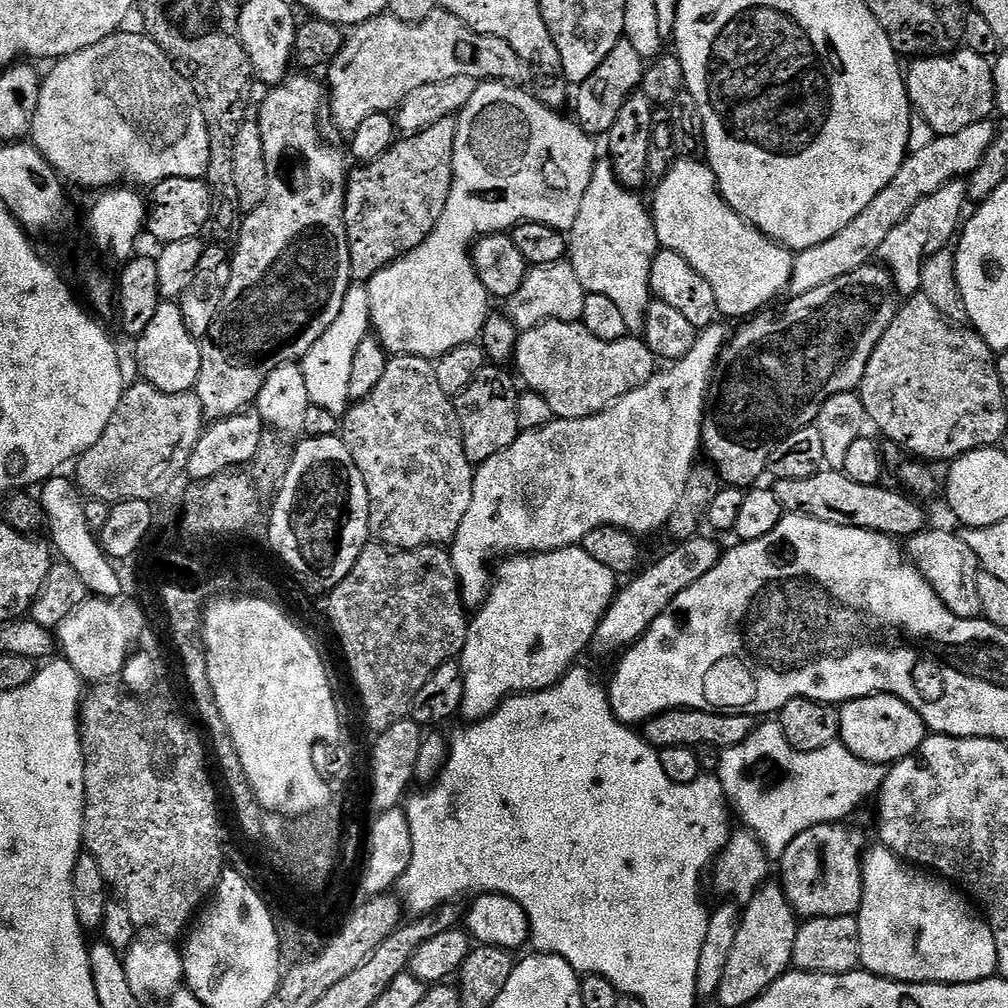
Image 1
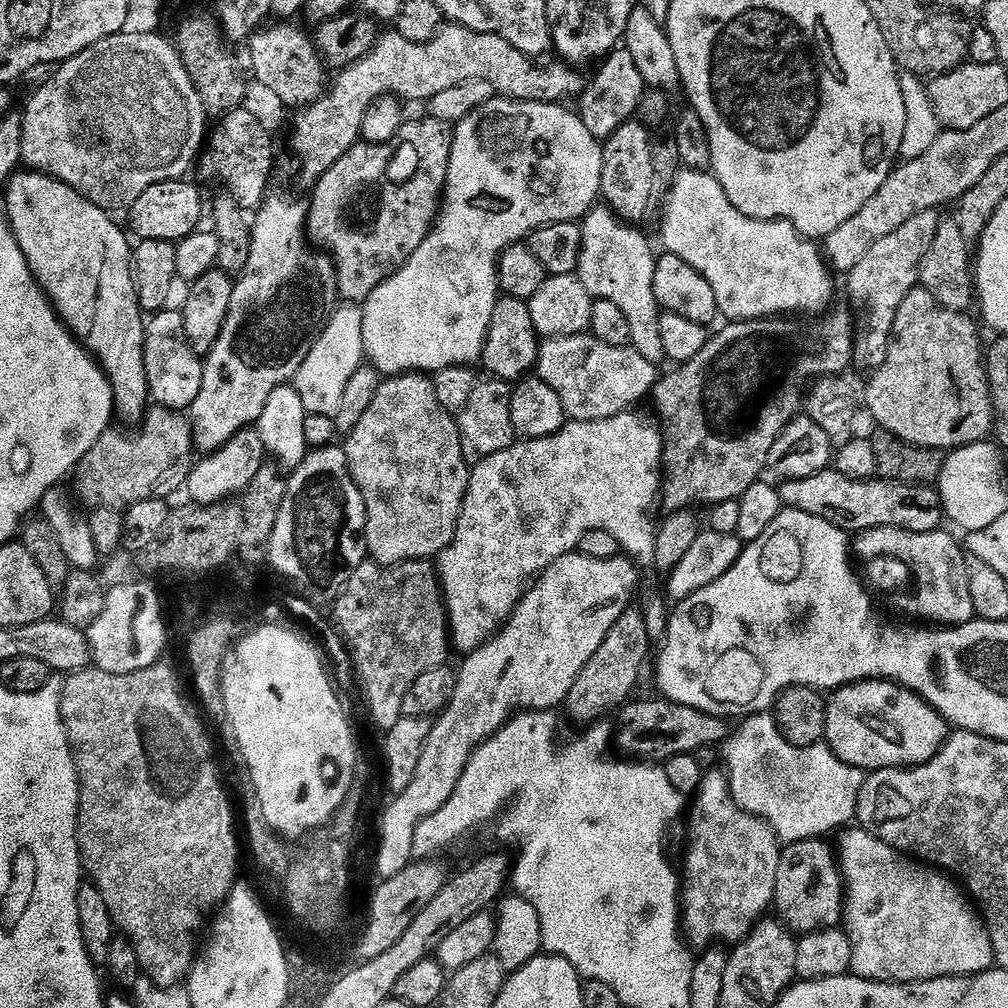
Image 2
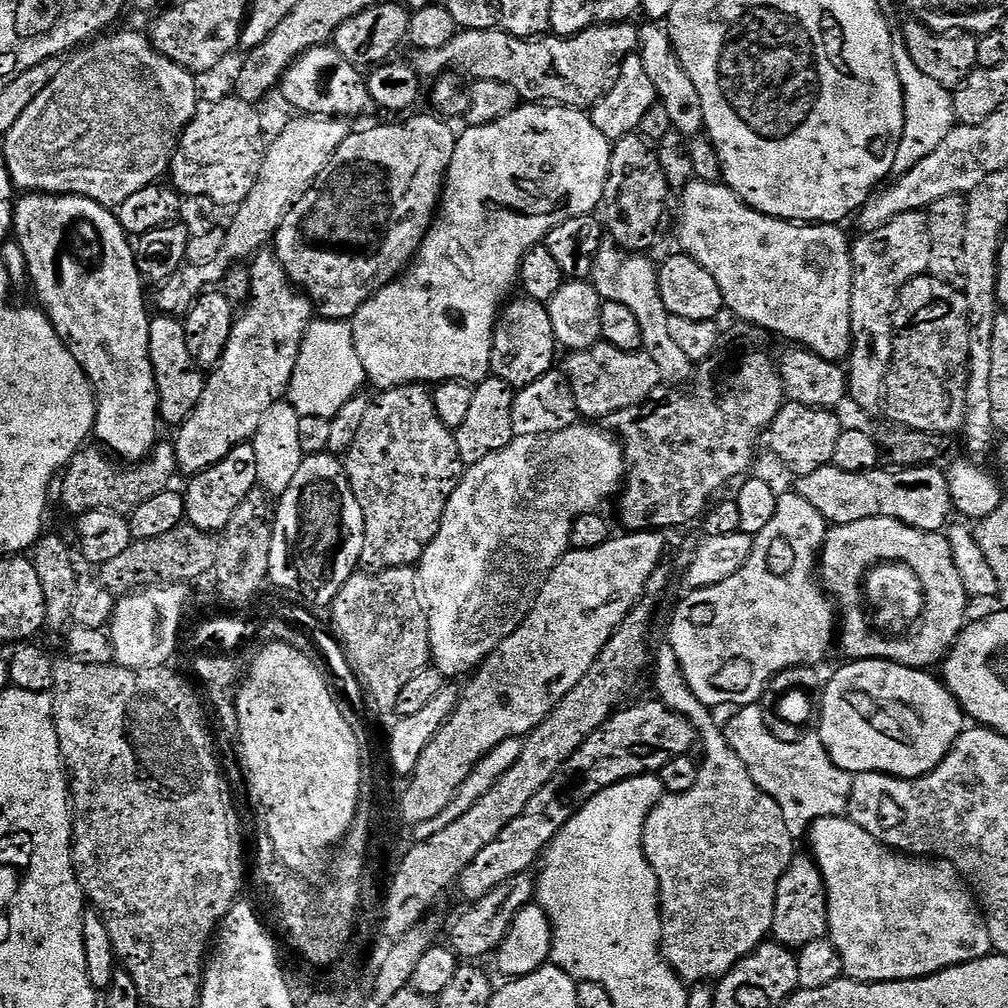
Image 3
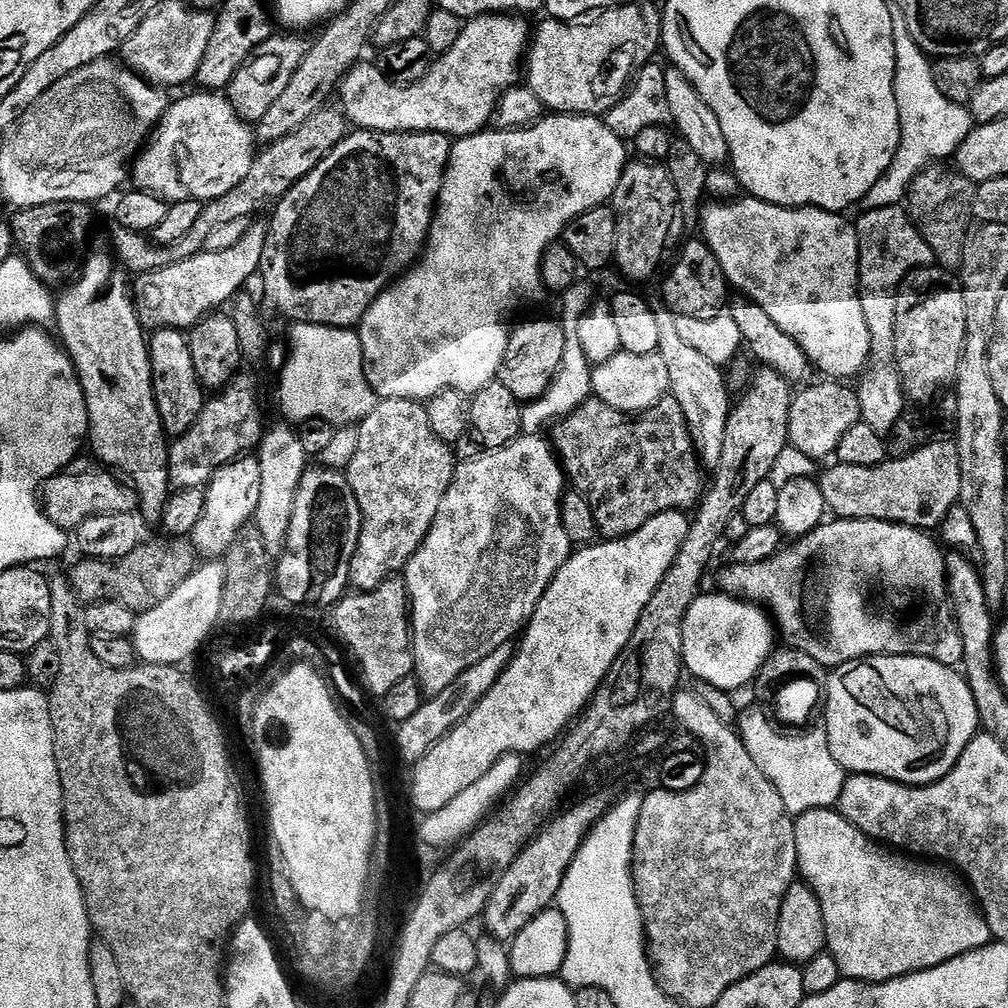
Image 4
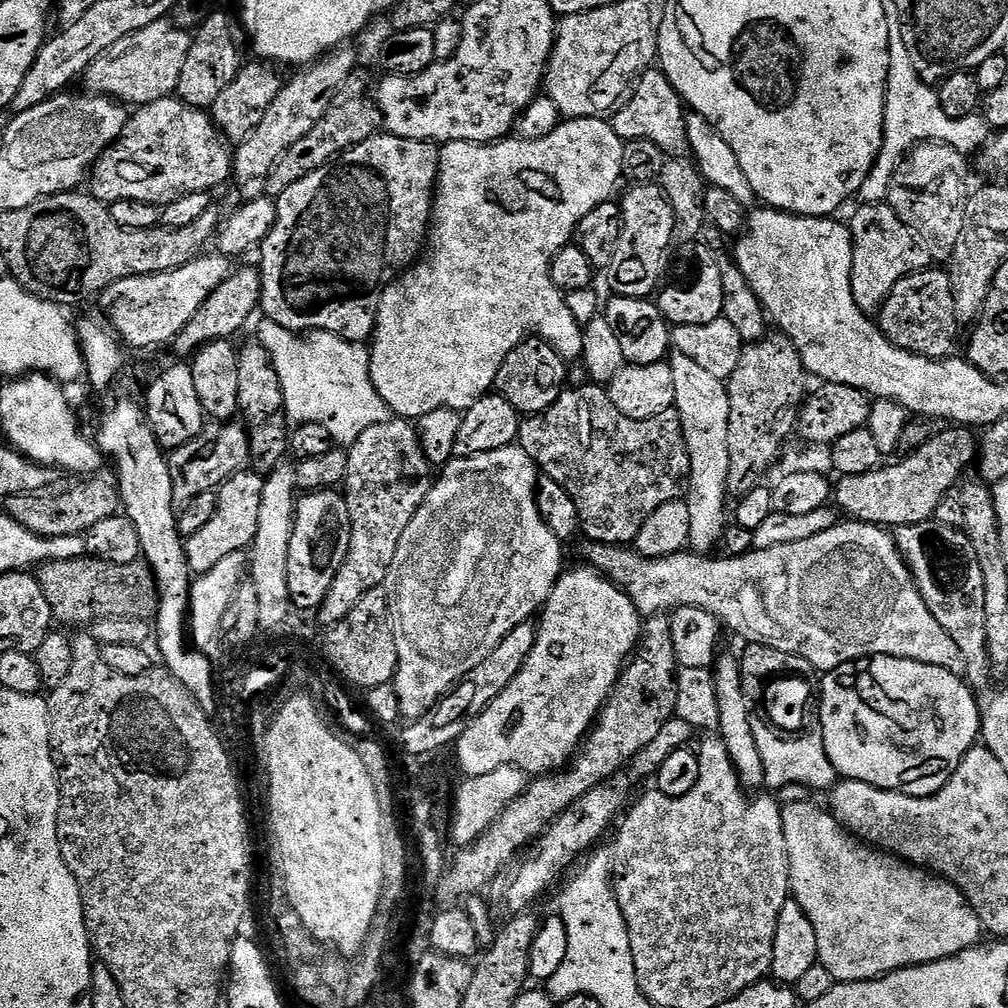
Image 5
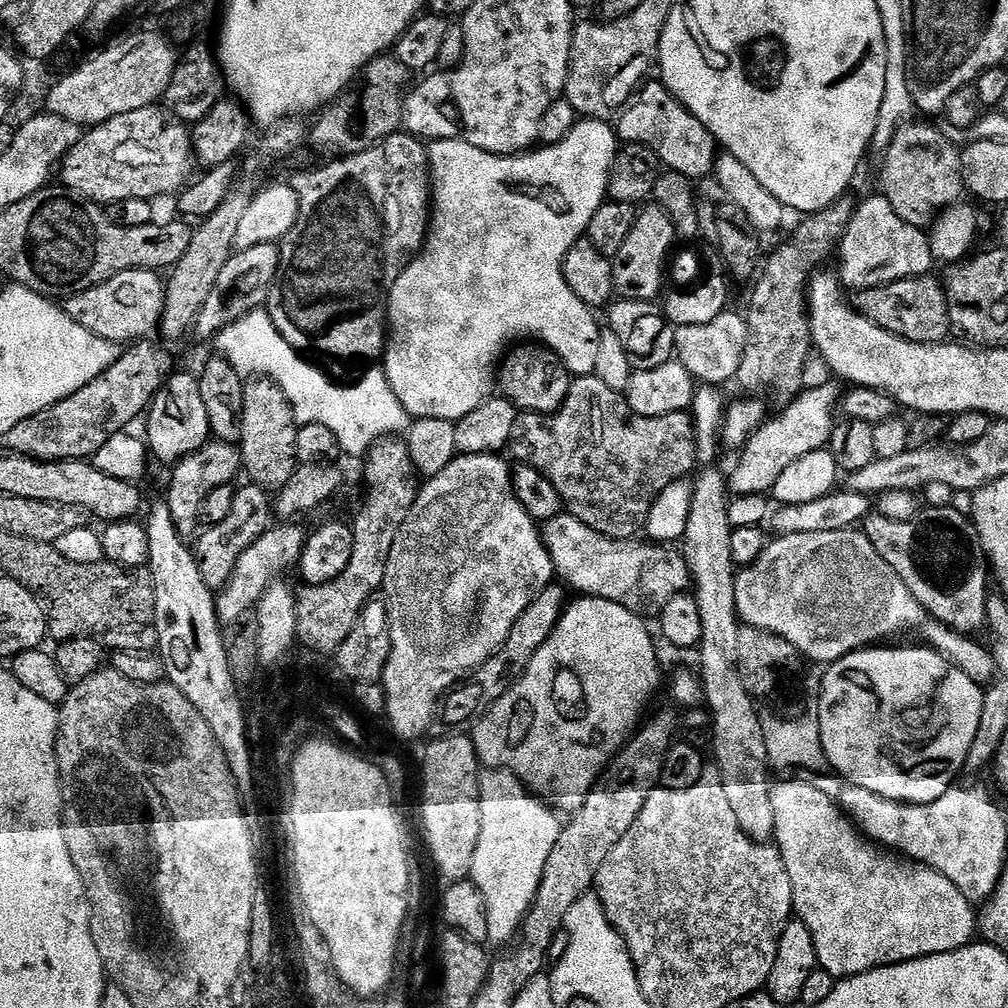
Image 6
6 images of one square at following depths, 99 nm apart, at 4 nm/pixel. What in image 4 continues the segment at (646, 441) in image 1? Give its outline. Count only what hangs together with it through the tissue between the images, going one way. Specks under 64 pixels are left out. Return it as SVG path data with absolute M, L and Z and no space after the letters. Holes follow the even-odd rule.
M521 434L504 448L498 449L497 452L476 454L468 459L472 460L466 461L465 464L464 461L457 463L452 485L446 490L446 494L438 506L438 514L434 518L426 538L420 544L420 549L408 560L408 565L405 566L402 573L402 583L410 605L414 675L421 689L428 696L436 696L442 690L446 690L446 686L450 686L450 682L454 682L454 678L458 678L458 674L470 670L470 666L474 666L474 662L482 662L482 658L486 658L486 654L494 654L494 650L498 650L498 646L509 643L513 639L511 636L515 637L532 619L542 594L548 589L552 579L556 577L558 569L564 565L565 560L574 551L572 540L566 534L560 517L560 501L566 495L564 469L560 467L560 461L551 443L543 435Z

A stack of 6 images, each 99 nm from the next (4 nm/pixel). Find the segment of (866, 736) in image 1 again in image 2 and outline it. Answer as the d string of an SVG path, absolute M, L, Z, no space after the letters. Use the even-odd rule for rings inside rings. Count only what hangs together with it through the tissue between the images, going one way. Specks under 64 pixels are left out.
M861 680L858 684L847 684L844 688L835 689L831 693L832 701L829 699L826 704L826 715L824 718L824 734L826 743L836 756L842 762L846 762L855 768L862 768L865 770L879 770L882 768L915 768L918 764L925 764L930 762L940 753L944 743L948 740L950 735L950 725L935 708L932 708L925 702L921 696L911 692L908 688L902 688L899 684L893 684L891 680Z

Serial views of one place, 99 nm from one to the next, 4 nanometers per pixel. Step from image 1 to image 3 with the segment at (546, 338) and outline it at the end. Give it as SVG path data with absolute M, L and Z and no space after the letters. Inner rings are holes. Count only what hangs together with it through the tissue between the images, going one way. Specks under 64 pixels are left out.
M603 342L574 353L562 368L573 390L579 415L584 418L607 418L613 412L637 407L645 403L652 391L662 384L658 366L654 366L654 360L644 351L623 352Z

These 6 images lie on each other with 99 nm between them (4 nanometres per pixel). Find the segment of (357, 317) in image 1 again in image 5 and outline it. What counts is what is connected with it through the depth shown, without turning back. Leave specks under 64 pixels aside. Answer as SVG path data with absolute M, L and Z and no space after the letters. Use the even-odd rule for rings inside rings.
M269 323L267 327L268 333L262 337L262 344L271 352L273 366L277 370L284 391L282 408L284 412L288 411L293 425L324 424L337 445L352 446L362 433L370 430L370 426L374 426L379 420L389 419L390 413L386 402L373 386L368 373L369 353L365 349L364 352L360 349L363 347L343 340L341 336L335 336L332 332L312 332L310 336L312 340L304 340L308 338L277 324Z

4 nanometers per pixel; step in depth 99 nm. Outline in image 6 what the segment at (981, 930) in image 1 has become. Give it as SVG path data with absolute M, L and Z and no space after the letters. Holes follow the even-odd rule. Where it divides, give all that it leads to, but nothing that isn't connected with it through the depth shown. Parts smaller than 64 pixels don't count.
M773 783L772 801L774 802L774 826L776 835L774 843L780 849L782 862L786 862L786 874L790 874L790 886L792 887L792 906L795 915L804 923L806 930L814 938L814 950L816 951L816 962L819 967L837 978L857 976L863 972L873 972L876 968L885 968L888 964L901 964L903 960L917 960L923 956L934 954L946 954L973 943L978 932L978 916L974 906L950 878L938 874L925 864L917 864L916 861L907 859L891 850L885 850L879 846L873 846L858 831L855 824L844 815L839 803L832 800L820 788L812 784L779 784Z

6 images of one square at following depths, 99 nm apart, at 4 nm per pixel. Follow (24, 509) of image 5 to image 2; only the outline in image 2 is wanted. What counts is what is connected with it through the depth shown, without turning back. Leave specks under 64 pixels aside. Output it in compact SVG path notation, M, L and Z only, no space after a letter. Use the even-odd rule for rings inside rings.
M152 406L139 421L140 432L123 432L116 427L109 427L108 431L102 434L102 438L98 438L94 446L90 446L90 450L74 469L74 477L76 476L74 492L81 505L88 504L89 509L127 510L138 502L171 497L171 492L176 492L179 488L181 491L187 485L188 475L194 463L192 425L187 415L171 412L168 408Z

